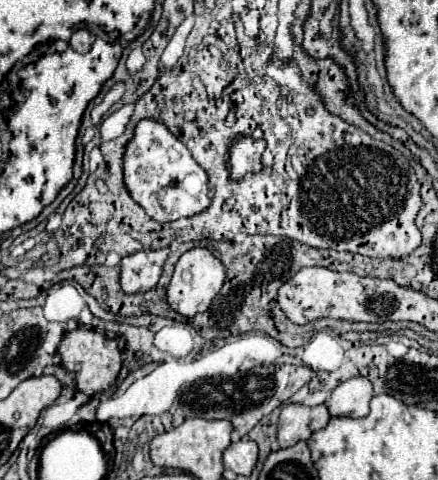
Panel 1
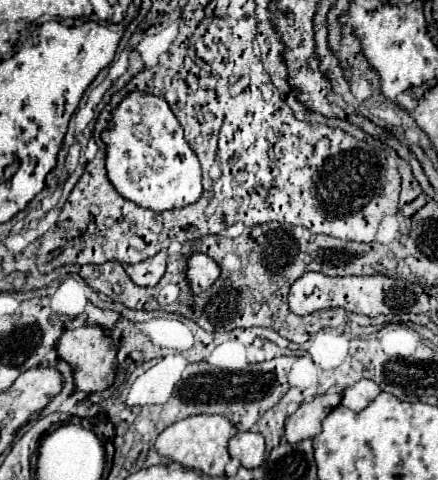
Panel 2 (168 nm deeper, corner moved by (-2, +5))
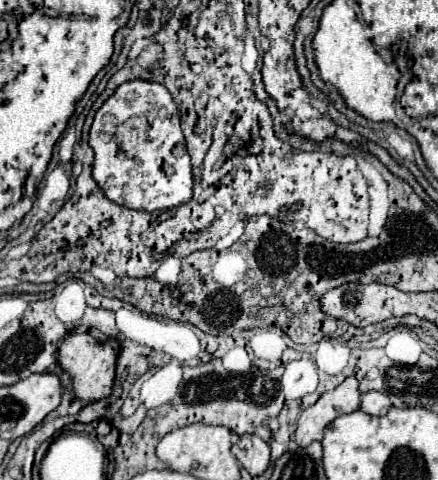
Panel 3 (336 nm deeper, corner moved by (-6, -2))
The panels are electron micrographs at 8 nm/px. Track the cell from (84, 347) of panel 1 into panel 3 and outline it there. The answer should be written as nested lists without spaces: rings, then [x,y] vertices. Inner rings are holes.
[[[72,333],[64,339],[58,349],[60,367],[72,377],[74,393],[82,401],[98,401],[110,395],[114,385],[114,369],[116,369],[116,351],[108,341],[100,341],[90,333]]]

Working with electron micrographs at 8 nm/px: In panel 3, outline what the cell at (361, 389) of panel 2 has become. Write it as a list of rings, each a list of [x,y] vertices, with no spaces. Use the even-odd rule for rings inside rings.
[[[368,391],[360,397],[360,411],[368,415],[386,415],[390,407],[392,407],[390,399],[380,391]]]

